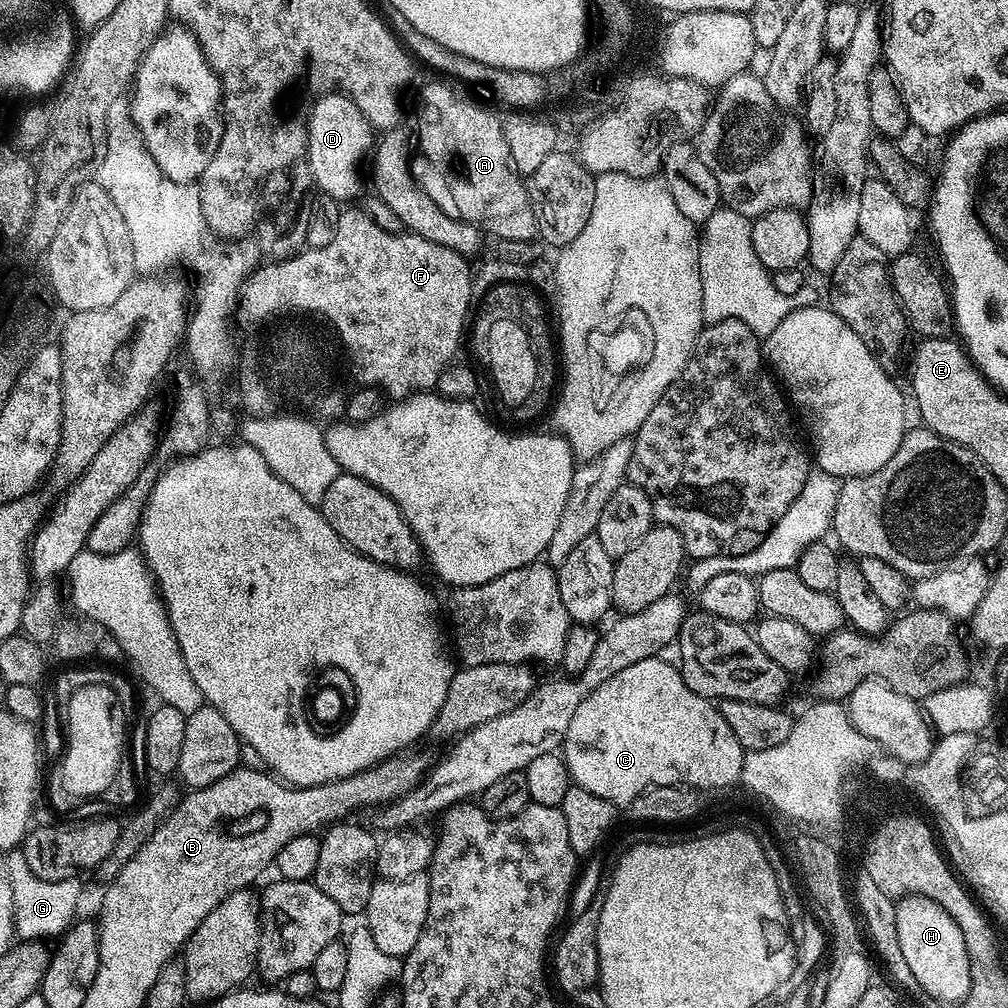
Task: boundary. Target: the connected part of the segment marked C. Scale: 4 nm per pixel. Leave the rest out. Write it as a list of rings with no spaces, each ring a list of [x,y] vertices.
[[[664,658],[634,662],[634,666],[618,670],[614,678],[602,682],[602,686],[598,686],[580,703],[578,710],[574,710],[574,718],[570,718],[562,745],[572,784],[617,806],[632,803],[651,785],[687,785],[707,790],[739,785],[744,754],[744,747],[738,738],[734,738],[734,730],[726,726],[726,718],[722,718],[719,707],[705,696],[694,694],[694,690],[686,686],[679,667],[675,663],[667,664]]]

